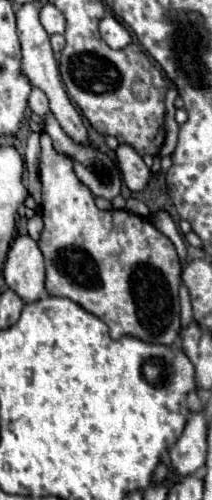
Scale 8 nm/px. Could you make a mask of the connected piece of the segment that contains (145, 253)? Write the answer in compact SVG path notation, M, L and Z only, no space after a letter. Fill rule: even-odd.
M41 134L41 184L43 184L43 234L39 238L39 250L45 256L45 288L51 296L65 296L85 308L89 314L97 316L109 326L113 338L125 334L135 336L145 342L171 346L179 338L181 318L179 318L179 282L181 264L177 252L167 236L163 236L149 218L129 214L127 210L99 210L93 202L89 188L79 182L73 172L71 160L55 152L51 138Z

